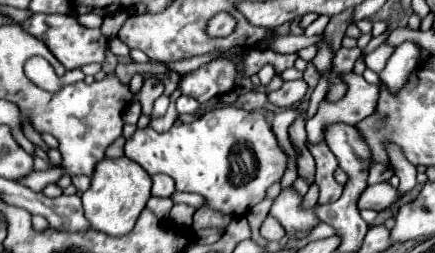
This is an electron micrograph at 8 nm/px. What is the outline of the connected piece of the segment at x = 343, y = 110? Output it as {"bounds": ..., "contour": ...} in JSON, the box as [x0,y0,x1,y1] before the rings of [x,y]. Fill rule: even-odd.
{"bounds":[306,72,380,144],"contour":[[[354,72],[342,74],[342,78],[348,84],[346,96],[336,104],[322,100],[316,116],[306,122],[306,134],[310,144],[318,144],[324,140],[326,124],[332,124],[332,122],[358,124],[376,112],[380,86],[368,84],[362,76]]]}

